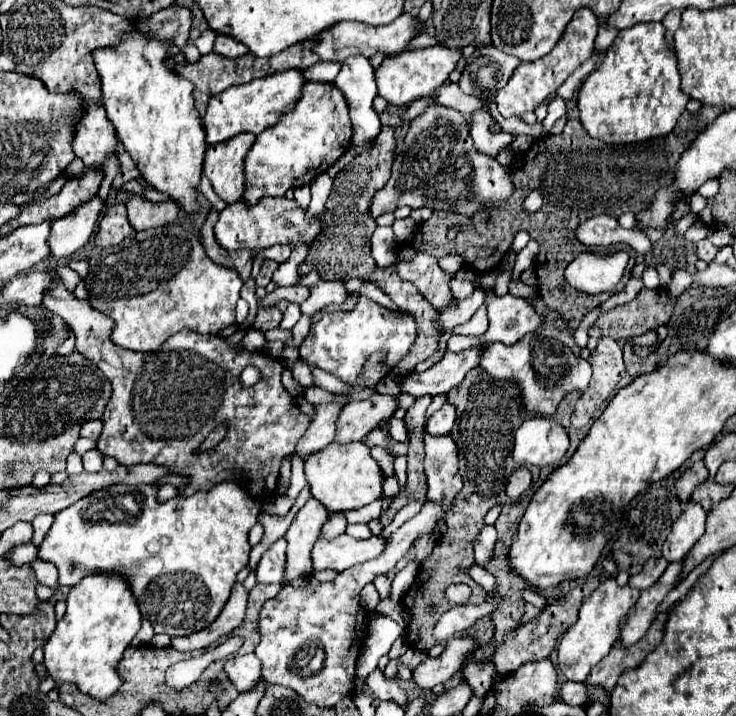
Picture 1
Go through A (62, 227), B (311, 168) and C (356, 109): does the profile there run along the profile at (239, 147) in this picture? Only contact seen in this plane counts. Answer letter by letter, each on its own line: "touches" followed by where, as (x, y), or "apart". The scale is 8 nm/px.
A: apart
B: touches (244, 167)
C: apart

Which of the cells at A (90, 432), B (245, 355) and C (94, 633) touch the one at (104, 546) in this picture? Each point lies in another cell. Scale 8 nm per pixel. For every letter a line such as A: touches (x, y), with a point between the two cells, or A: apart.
A: apart
B: touches (207, 489)
C: touches (125, 581)

